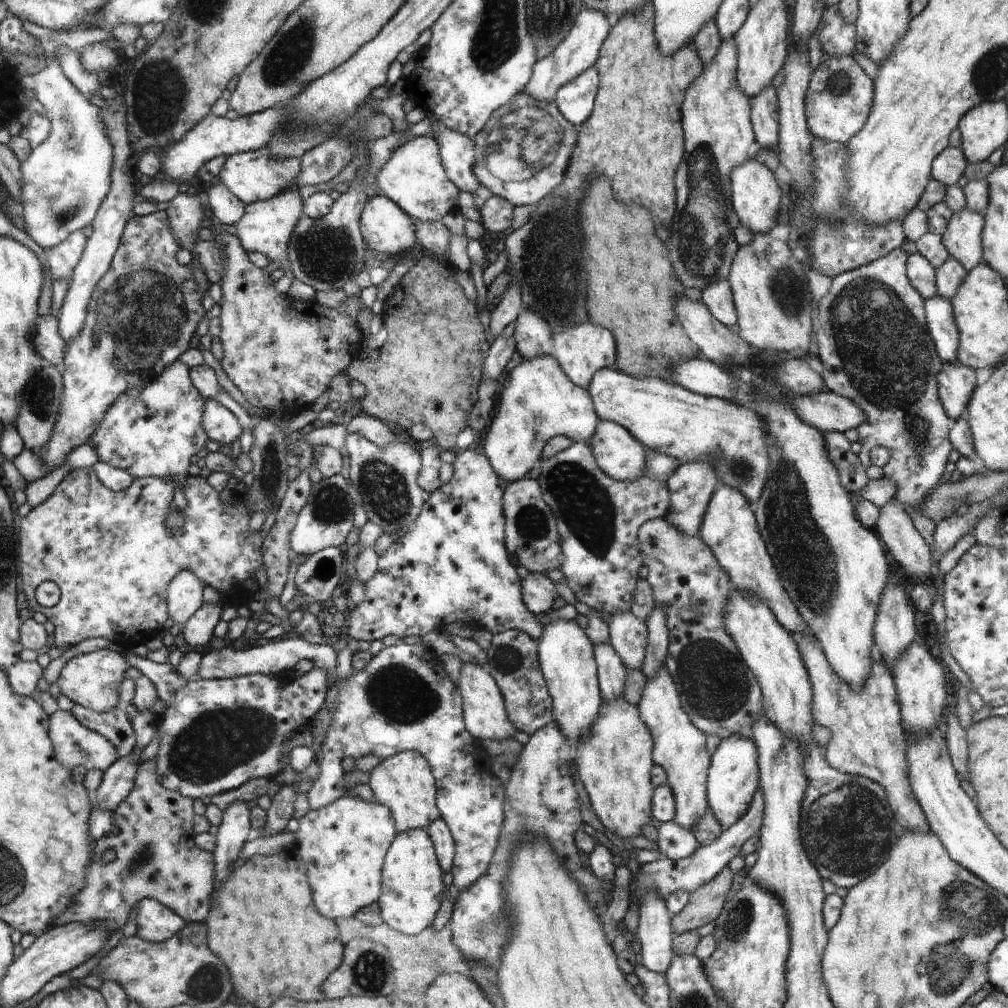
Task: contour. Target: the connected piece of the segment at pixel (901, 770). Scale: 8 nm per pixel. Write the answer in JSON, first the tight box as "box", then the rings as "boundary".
{"box":[796,634,930,833],"boundary":[[[812,634],[800,636],[796,644],[812,685],[814,722],[826,726],[831,732],[825,753],[828,764],[840,772],[860,775],[880,784],[904,830],[915,833],[930,831],[924,811],[911,789],[906,758],[907,732],[901,721],[893,674],[883,662],[879,648],[872,645],[873,664],[869,677],[861,691],[856,692],[824,660],[822,649]]]}

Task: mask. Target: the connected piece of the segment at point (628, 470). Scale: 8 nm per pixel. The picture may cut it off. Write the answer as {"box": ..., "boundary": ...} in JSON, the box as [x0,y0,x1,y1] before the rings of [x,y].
{"box":[589,419,650,481],"boundary":[[[601,419],[589,446],[597,464],[614,480],[633,481],[647,474],[650,450],[621,424]]]}

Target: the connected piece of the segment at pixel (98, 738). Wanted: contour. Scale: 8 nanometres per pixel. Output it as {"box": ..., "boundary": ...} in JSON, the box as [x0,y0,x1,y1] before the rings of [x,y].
{"box":[49,709,119,772],"boundary":[[[58,709],[49,715],[49,736],[56,749],[57,759],[72,770],[74,767],[100,769],[104,772],[117,762],[119,754],[117,748],[106,738],[93,729],[86,728],[70,711]]]}

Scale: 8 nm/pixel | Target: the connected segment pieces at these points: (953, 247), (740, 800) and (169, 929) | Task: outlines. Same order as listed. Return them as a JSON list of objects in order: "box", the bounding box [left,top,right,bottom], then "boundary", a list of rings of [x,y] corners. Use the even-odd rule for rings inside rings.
[{"box":[942,208,985,270],"boundary":[[[968,208],[954,211],[942,240],[949,256],[967,270],[972,270],[977,264],[984,262],[981,245],[981,234],[985,220],[981,214]]]},{"box":[709,735,758,830],"boundary":[[[730,735],[722,739],[714,752],[709,770],[709,810],[720,823],[722,830],[730,828],[748,814],[758,792],[757,745],[753,739]]]},{"box":[137,899,185,943],"boundary":[[[142,899],[138,908],[137,934],[145,941],[155,943],[172,939],[185,927],[185,920],[173,909],[154,899]]]}]

